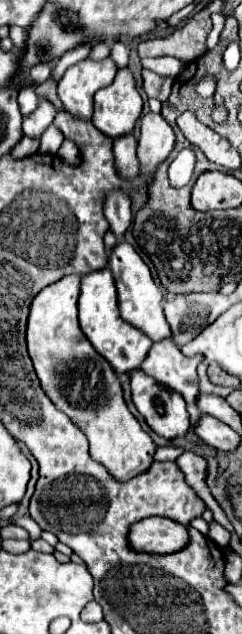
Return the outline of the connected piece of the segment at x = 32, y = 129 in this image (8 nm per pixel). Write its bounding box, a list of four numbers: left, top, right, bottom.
[24,98,56,140]

